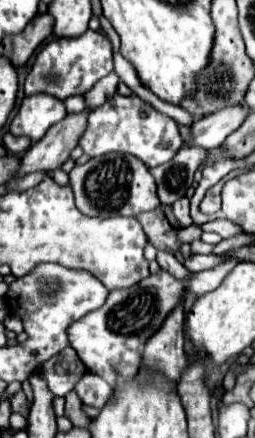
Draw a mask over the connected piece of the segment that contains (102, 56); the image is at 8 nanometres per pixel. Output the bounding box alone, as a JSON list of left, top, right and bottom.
[26,30,112,100]

